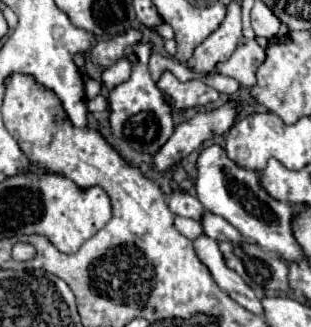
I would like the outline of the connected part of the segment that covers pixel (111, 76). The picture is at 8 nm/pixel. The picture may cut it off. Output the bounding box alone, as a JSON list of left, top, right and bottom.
[101,58,131,90]

